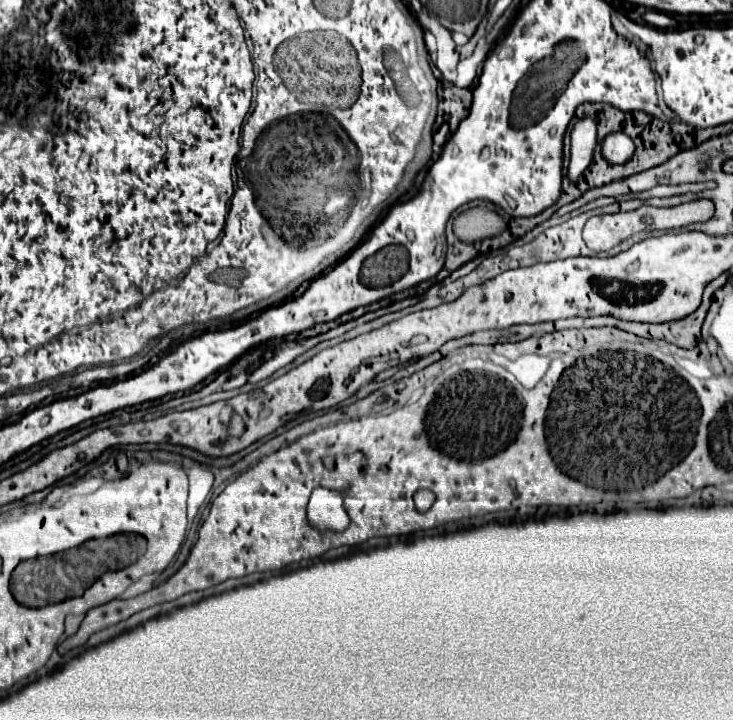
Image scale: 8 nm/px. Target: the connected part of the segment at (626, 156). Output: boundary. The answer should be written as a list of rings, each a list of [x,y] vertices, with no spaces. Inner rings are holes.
[[[620,131],[608,135],[601,142],[601,150],[602,158],[608,164],[624,164],[632,157],[635,145],[630,137]]]

